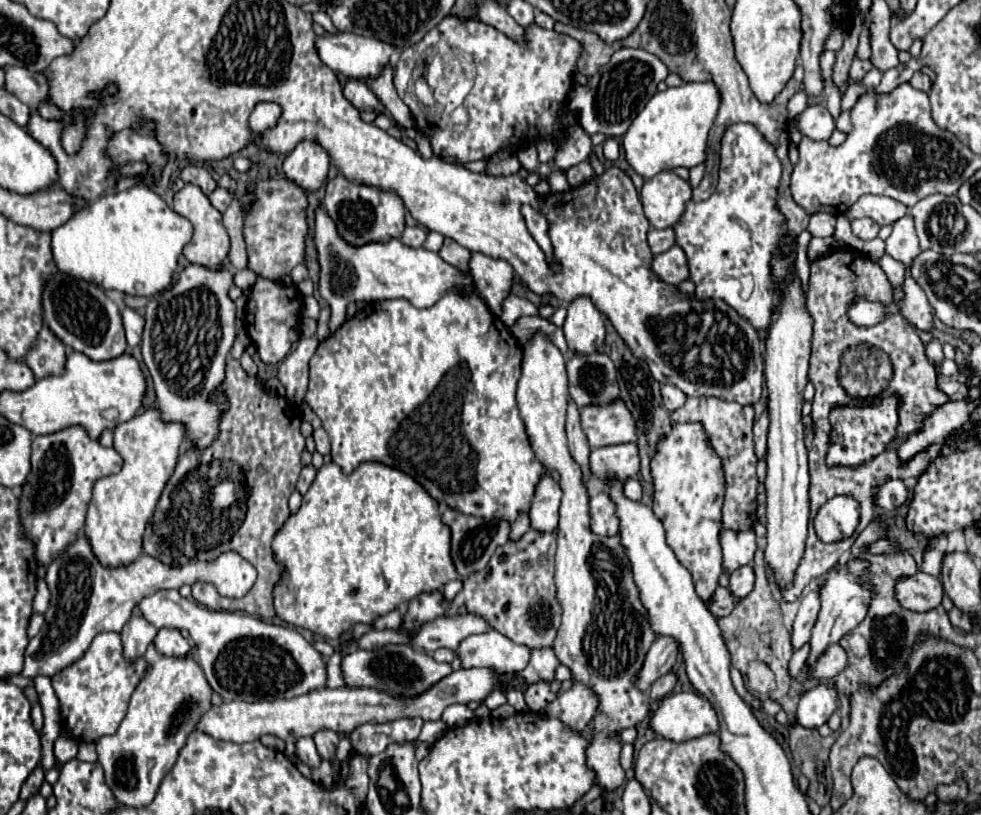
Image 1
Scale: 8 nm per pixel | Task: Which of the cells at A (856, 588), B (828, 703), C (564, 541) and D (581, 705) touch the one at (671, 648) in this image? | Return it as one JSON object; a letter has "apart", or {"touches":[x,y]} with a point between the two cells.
{"A":"apart","B":"apart","C":{"touches":[641,668]},"D":"apart"}

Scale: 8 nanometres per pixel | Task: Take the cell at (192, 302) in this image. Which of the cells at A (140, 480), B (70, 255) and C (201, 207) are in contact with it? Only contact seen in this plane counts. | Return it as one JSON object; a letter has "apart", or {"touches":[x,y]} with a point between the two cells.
{"A":{"touches":[172,422]},"B":{"touches":[161,291]},"C":{"touches":[206,266]}}

